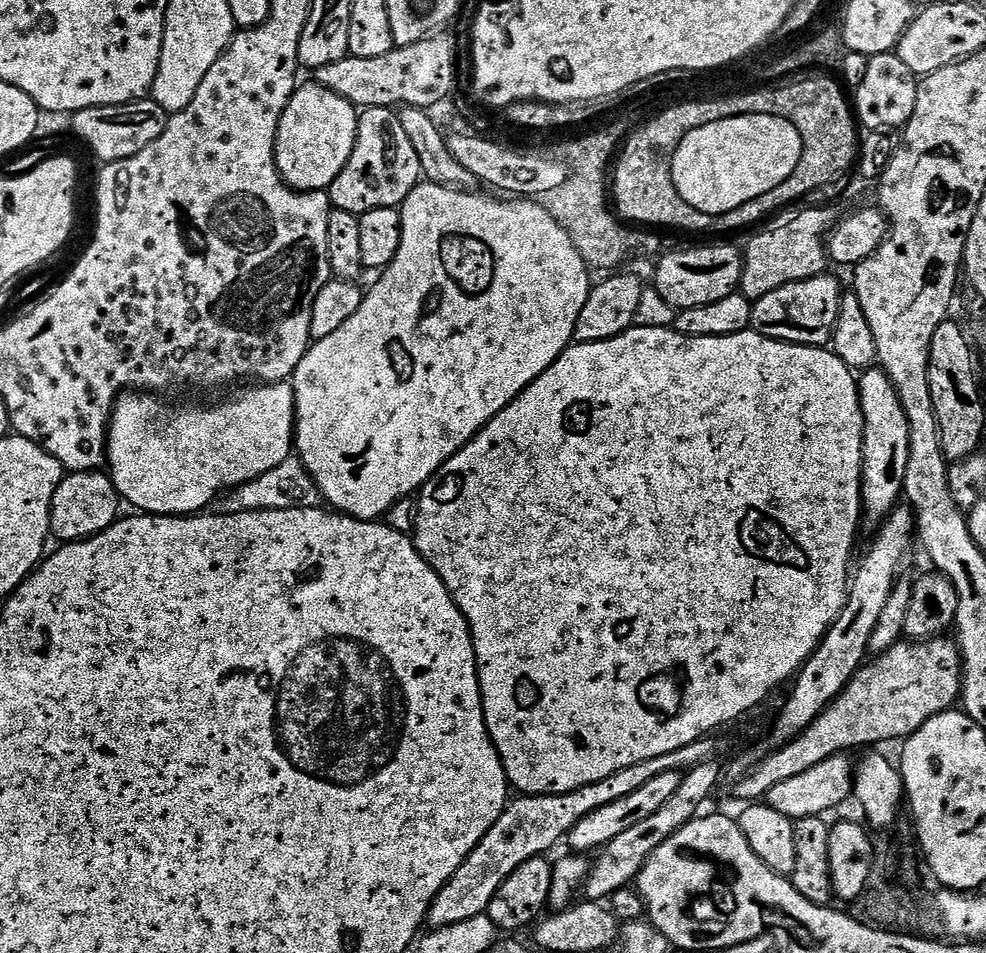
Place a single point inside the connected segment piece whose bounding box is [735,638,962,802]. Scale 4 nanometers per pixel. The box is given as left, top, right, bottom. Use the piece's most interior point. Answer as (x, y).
(891, 697)

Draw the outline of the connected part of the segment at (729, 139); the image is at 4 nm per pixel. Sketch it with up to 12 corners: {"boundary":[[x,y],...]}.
{"boundary":[[786,118],[690,130],[672,177],[718,217],[782,185],[801,158]]}

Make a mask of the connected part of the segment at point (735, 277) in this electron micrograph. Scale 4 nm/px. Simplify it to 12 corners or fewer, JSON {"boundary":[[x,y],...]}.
{"boundary":[[680,248],[654,287],[677,310],[737,291],[741,249]]}

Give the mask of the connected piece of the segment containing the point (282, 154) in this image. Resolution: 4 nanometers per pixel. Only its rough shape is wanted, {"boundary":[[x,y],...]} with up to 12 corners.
{"boundary":[[301,83],[276,135],[276,169],[298,192],[342,174],[358,109]]}

